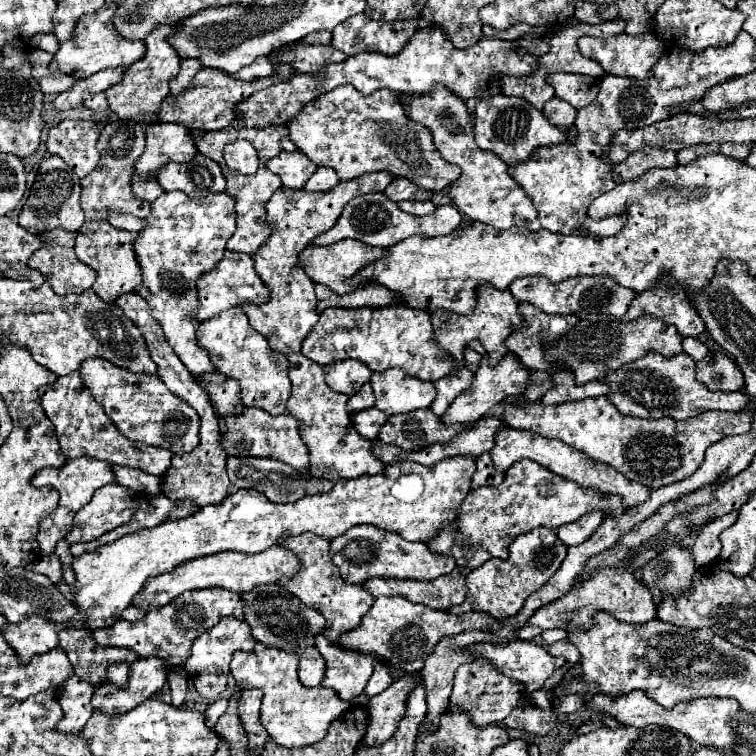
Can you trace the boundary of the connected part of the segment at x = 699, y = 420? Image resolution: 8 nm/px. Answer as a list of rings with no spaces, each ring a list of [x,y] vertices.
[[[590,397],[550,407],[544,407],[542,403],[508,403],[504,409],[504,423],[512,429],[528,429],[548,439],[560,439],[566,445],[616,467],[630,481],[658,489],[690,477],[702,465],[704,453],[712,443],[728,435],[748,433],[752,427],[752,411],[706,411],[688,421],[650,421],[622,415],[606,397]]]

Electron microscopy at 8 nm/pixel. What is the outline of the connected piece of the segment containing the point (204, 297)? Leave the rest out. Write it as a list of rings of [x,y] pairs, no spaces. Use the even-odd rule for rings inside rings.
[[[226,251],[224,259],[208,273],[200,275],[200,279],[196,281],[196,289],[198,289],[198,311],[196,311],[196,321],[206,321],[214,315],[218,315],[224,309],[236,307],[244,301],[250,303],[264,303],[268,299],[268,287],[262,283],[262,279],[256,275],[254,271],[254,263],[250,255],[244,253],[230,253]],[[230,283],[246,283],[246,285],[238,285],[238,287],[230,287]]]

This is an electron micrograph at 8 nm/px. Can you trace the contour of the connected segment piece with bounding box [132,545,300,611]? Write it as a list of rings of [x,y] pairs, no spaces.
[[[280,545],[268,547],[268,551],[262,551],[262,553],[236,553],[236,551],[214,553],[200,559],[190,559],[188,563],[182,563],[180,567],[176,567],[176,571],[148,579],[142,591],[132,599],[132,603],[140,607],[142,611],[148,611],[148,609],[170,603],[184,591],[194,591],[194,589],[222,587],[234,593],[242,593],[242,591],[250,591],[252,587],[260,583],[278,583],[284,575],[296,575],[298,569],[300,569],[298,557],[290,549],[280,547]]]

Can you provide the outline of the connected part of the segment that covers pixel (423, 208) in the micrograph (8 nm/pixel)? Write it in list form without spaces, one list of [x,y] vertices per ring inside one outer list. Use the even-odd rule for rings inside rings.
[[[402,201],[398,203],[398,207],[410,215],[430,215],[436,209],[432,201]]]

